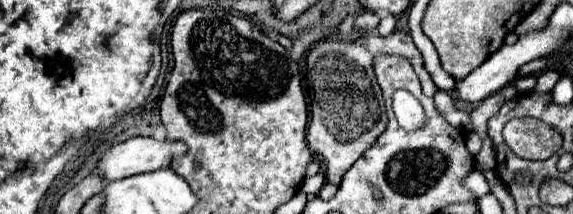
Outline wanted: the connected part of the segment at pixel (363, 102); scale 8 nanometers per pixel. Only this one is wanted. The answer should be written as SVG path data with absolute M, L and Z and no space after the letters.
M395 31L389 37L371 33L355 43L325 39L319 41L307 55L307 85L311 87L311 123L307 129L309 147L323 155L327 161L327 181L339 185L349 167L375 143L375 139L387 127L387 113L373 73L375 55L399 55L405 57L421 79L421 87L427 89L427 97L433 97L439 89L431 75L425 71L423 57L409 34Z

